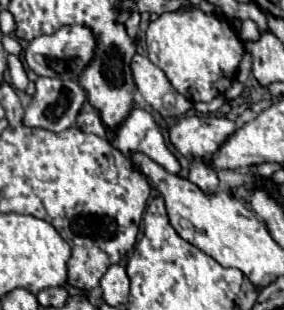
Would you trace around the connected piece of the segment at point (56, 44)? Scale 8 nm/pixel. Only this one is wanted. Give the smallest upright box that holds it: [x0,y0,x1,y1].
[25,24,97,80]

